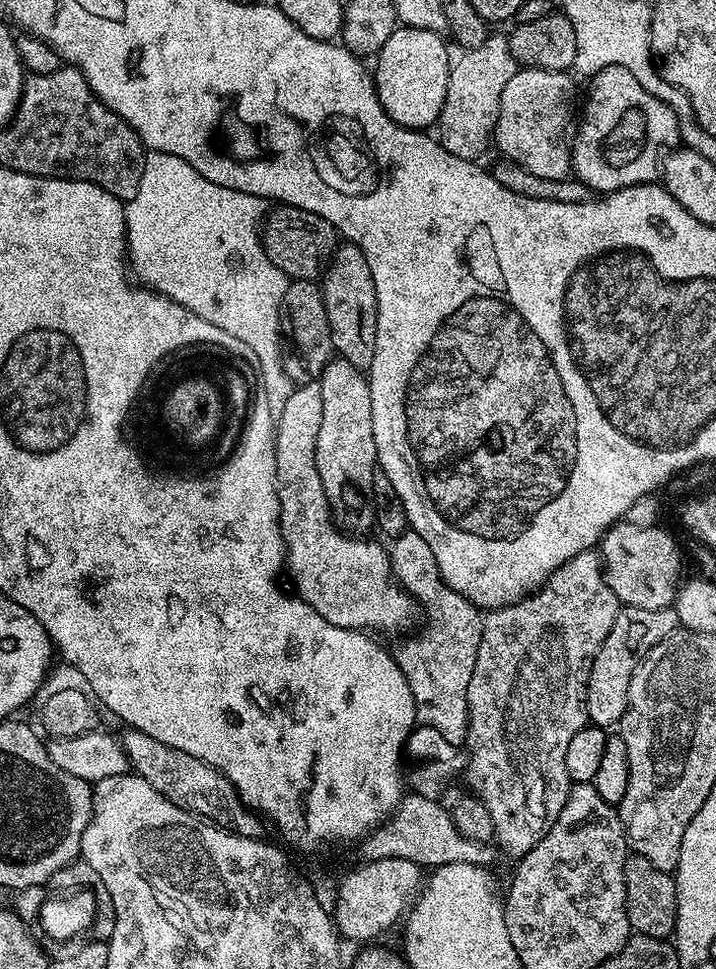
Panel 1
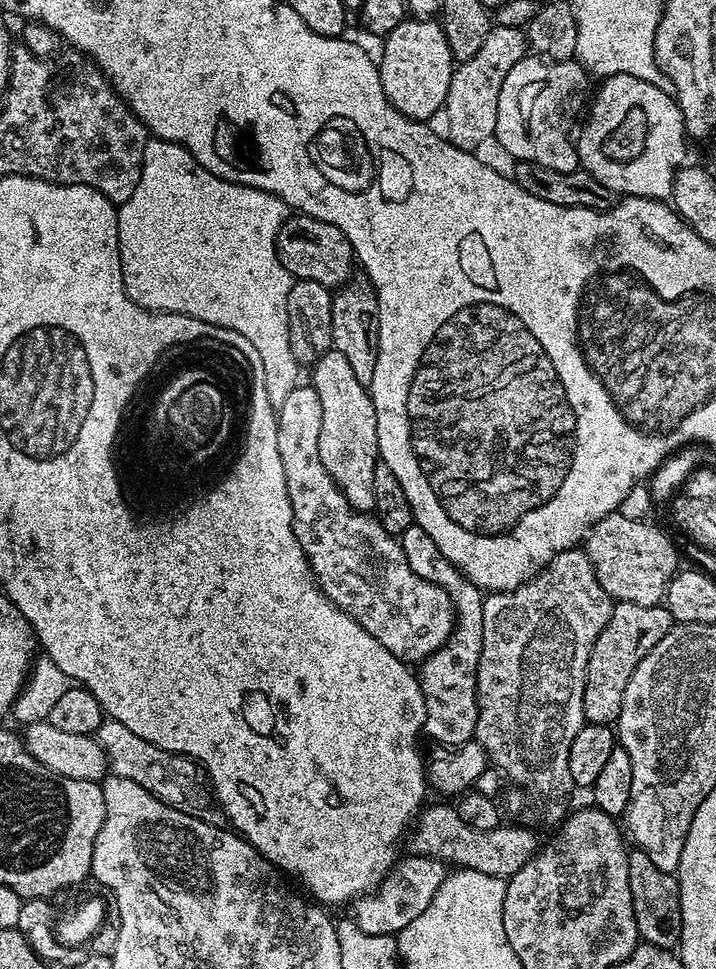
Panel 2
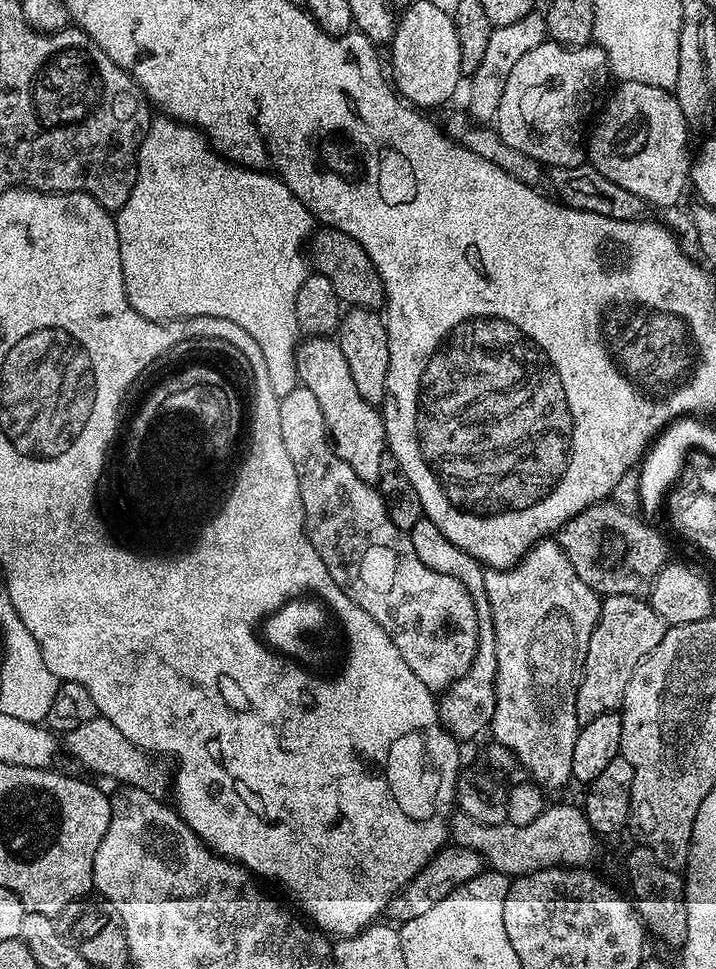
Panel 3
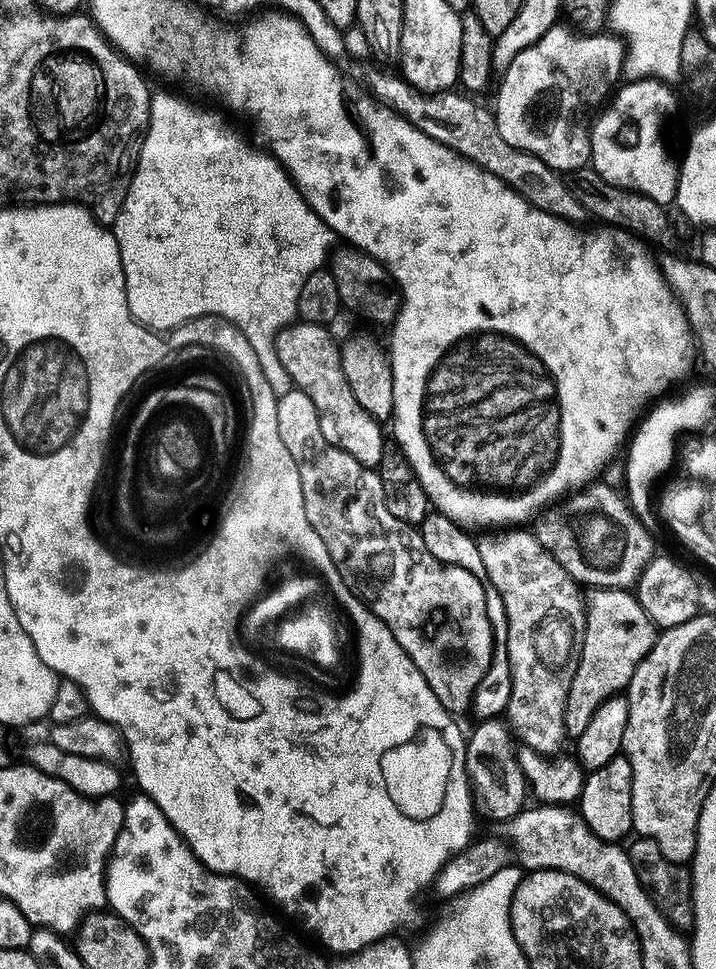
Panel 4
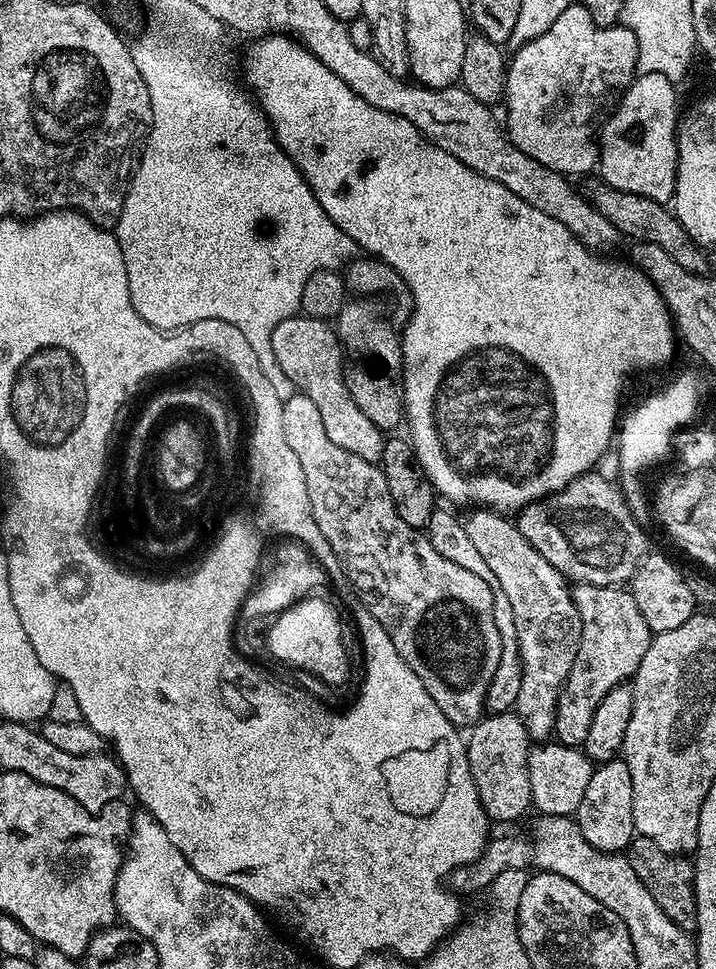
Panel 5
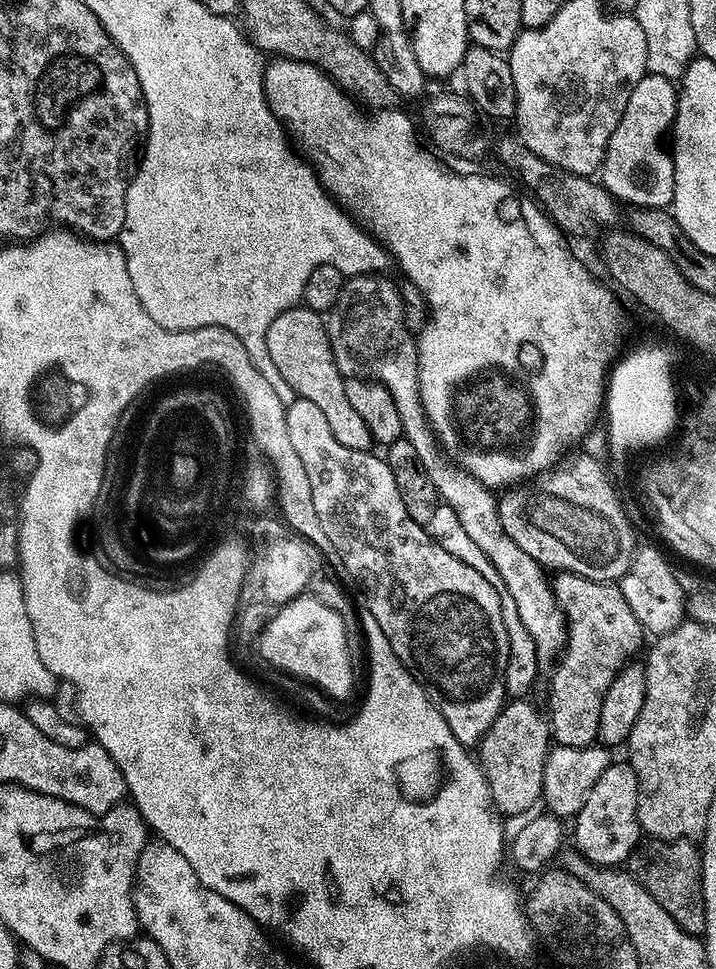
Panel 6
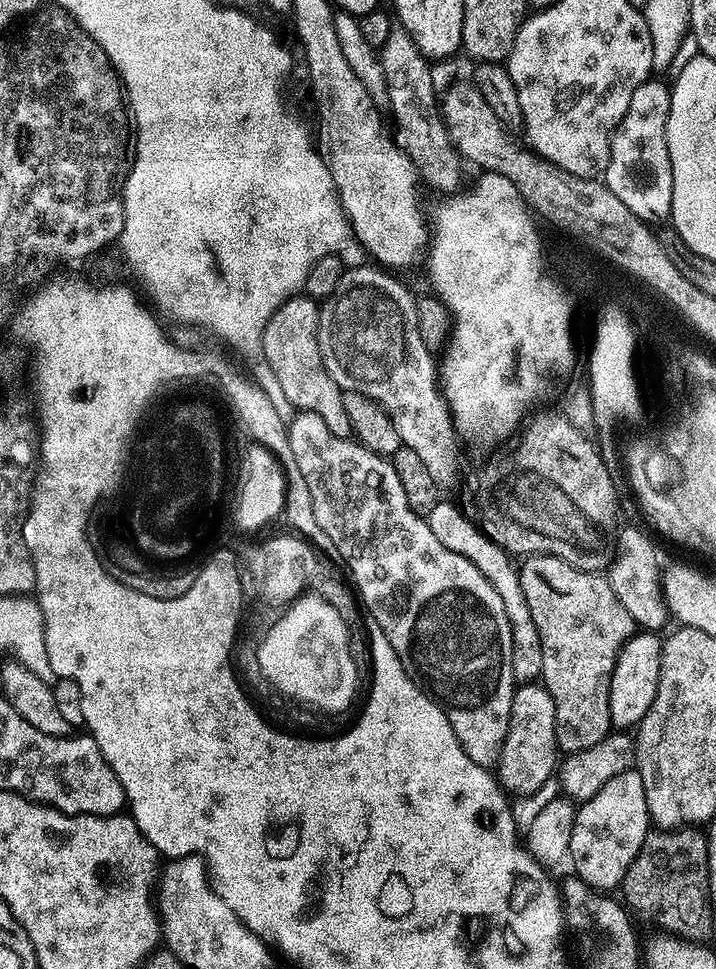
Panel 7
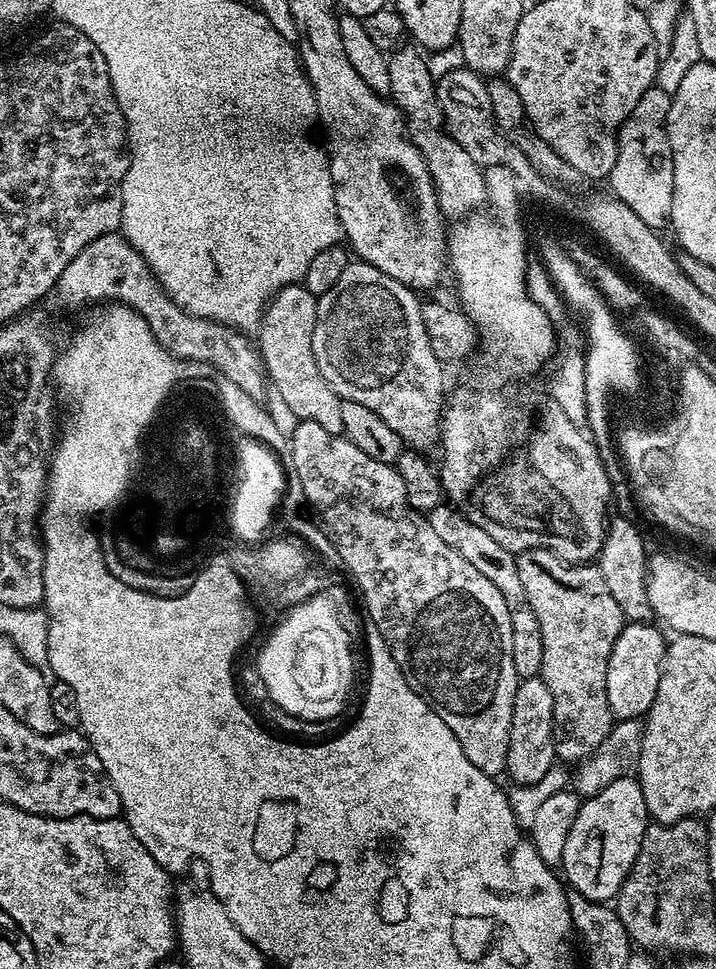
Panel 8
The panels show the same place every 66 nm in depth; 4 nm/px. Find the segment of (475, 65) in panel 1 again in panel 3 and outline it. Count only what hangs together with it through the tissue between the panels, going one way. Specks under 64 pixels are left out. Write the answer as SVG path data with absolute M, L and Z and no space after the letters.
M533 10L522 18L522 22L513 22L511 26L493 28L490 34L490 42L486 45L486 54L478 62L478 66L472 73L468 84L468 112L476 122L495 121L496 111L502 102L502 90L506 90L506 78L510 78L510 70L514 70L518 58L522 54L530 54L534 46L545 43L547 35L546 22L539 11Z

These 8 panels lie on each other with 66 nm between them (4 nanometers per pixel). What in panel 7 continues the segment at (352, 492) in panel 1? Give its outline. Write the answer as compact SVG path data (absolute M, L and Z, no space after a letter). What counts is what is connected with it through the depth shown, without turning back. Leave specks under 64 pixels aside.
M297 294L287 300L277 312L266 322L264 331L264 353L266 362L270 362L270 370L278 377L278 383L290 398L293 409L302 412L313 412L326 422L330 434L338 438L349 438L353 435L350 417L346 414L344 392L330 378L326 366L322 362L322 354L318 346L318 318L320 304L307 294Z

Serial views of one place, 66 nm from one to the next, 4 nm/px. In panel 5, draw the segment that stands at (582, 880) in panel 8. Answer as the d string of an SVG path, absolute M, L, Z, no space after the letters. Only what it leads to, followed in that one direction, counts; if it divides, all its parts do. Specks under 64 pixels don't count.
M623 758L606 760L593 767L586 794L582 794L574 819L590 846L603 852L623 853L627 849L637 831L634 826L634 786L630 782L630 766L626 766Z

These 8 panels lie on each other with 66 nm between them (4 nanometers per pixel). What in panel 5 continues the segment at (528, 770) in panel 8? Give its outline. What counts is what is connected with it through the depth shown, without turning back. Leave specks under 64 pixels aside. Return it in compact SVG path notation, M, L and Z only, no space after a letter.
M509 710L485 715L471 725L469 732L472 733L466 736L468 769L474 778L478 798L489 821L501 820L508 824L533 807L528 773L530 737L526 726L515 711Z

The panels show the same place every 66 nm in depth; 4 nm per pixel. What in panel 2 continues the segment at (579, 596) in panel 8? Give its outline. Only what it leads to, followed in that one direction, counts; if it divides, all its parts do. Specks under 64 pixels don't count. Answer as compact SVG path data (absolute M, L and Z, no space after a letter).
M625 600L613 603L610 622L602 626L602 634L598 634L590 650L582 698L587 723L615 725L620 719L622 698L626 698L626 682L630 682L630 674L634 674L634 670L638 670L638 662L642 662L642 658L646 658L646 654L650 654L650 650L662 642L673 623L670 610L660 604L638 606L638 602Z

